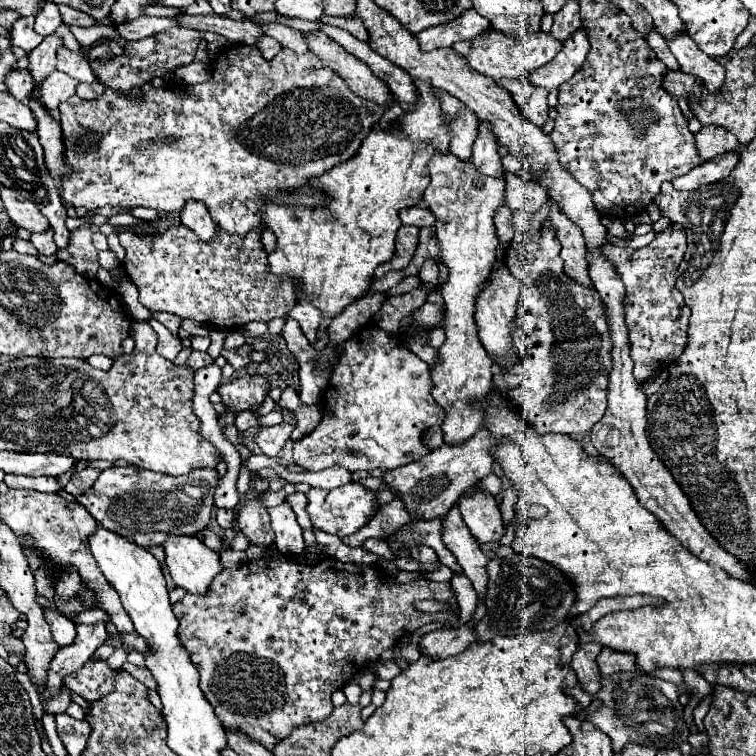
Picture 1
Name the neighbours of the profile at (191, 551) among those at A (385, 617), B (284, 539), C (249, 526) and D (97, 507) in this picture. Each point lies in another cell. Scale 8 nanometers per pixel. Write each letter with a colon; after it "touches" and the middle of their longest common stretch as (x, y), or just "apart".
A: touches (207, 588)
B: apart
C: apart
D: touches (182, 534)

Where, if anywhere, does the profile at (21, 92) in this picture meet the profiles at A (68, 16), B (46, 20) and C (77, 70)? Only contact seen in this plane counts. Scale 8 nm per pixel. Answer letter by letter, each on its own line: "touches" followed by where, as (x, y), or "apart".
A: apart
B: apart
C: apart

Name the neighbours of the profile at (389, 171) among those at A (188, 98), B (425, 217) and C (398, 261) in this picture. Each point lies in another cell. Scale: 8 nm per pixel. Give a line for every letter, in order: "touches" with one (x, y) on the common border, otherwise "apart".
A: touches (312, 187)
B: touches (405, 208)
C: touches (392, 253)

